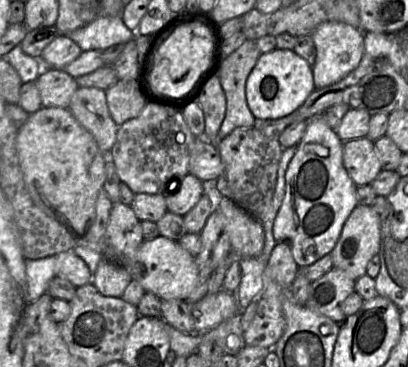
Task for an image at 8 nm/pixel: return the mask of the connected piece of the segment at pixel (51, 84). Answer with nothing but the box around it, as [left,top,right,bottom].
[36,67,79,108]

